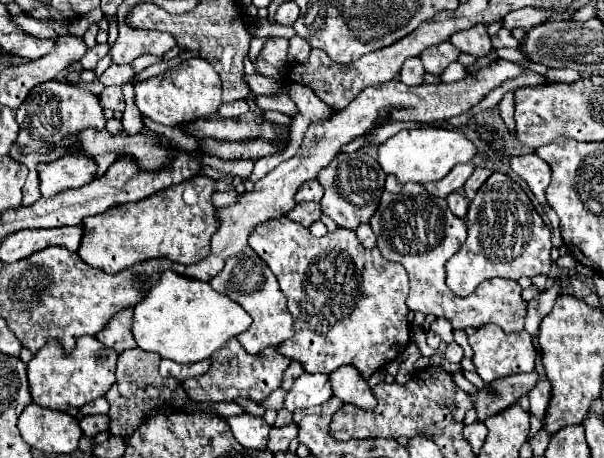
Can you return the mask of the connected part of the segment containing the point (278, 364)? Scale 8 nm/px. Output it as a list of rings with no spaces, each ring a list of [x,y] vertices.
[[[231,338],[229,342],[225,342],[225,346],[221,346],[221,350],[217,350],[217,354],[213,354],[209,372],[199,378],[185,380],[183,388],[191,400],[199,400],[199,402],[227,402],[237,398],[261,402],[281,386],[283,372],[289,364],[291,360],[281,358],[281,354],[273,346],[261,350],[259,354],[247,354],[239,344],[239,340]]]

